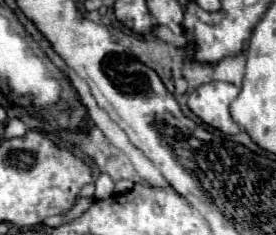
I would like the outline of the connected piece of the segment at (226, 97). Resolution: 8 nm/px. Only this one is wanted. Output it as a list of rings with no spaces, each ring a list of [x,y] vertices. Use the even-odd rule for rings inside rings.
[[[211,81],[195,89],[189,95],[187,105],[209,127],[219,129],[225,135],[235,135],[239,133],[239,125],[231,119],[229,105],[237,95],[239,89],[235,85],[223,81]]]

